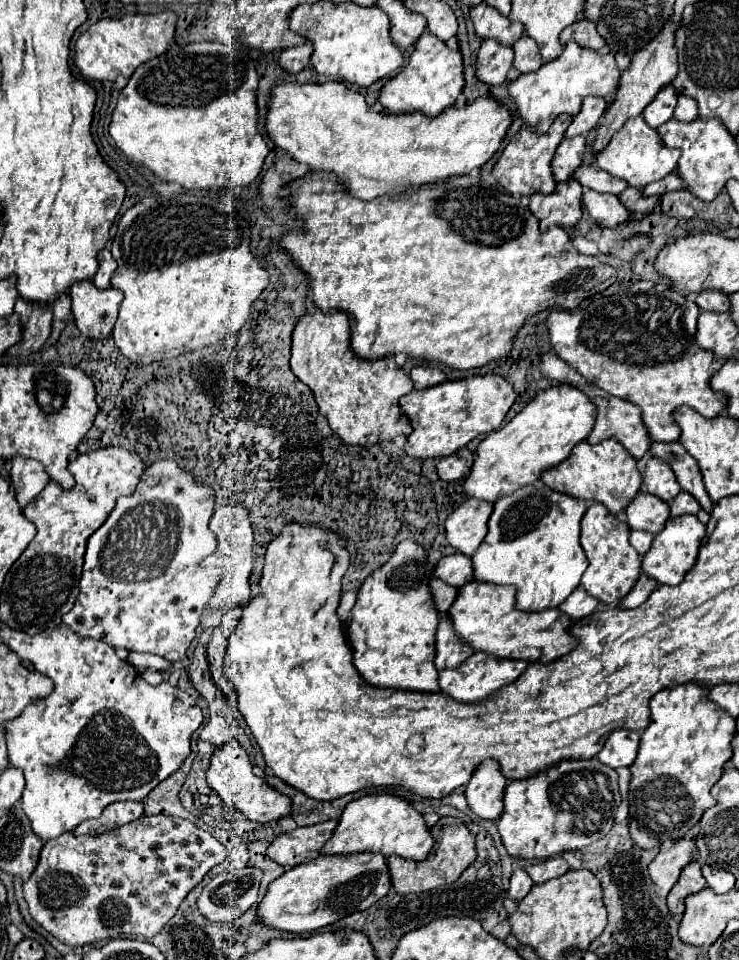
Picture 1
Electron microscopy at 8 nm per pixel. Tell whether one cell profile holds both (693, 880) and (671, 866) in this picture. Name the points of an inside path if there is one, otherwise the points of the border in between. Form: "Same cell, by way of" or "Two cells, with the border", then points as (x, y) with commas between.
Two cells, with the border (665, 899), (667, 898), (669, 891), (673, 888), (673, 885), (675, 885), (675, 883), (677, 883), (677, 881), (679, 880), (681, 871), (693, 860)

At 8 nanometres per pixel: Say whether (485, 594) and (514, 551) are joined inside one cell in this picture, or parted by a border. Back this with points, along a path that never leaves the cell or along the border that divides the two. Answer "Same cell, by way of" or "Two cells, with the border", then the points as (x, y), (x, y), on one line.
Two cells, with the border (474, 580), (490, 582), (490, 584), (500, 586), (513, 586), (516, 589), (516, 608), (522, 612), (540, 613), (545, 611), (545, 609), (559, 608)

